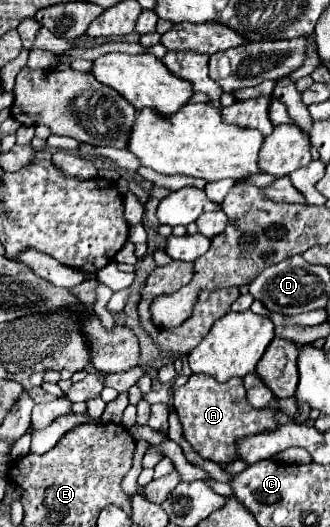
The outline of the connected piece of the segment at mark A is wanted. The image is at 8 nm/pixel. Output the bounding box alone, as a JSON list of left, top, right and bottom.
[174,375,278,465]

